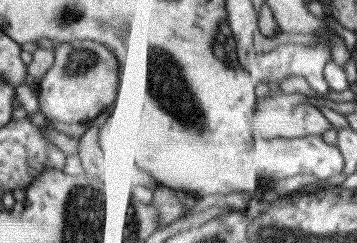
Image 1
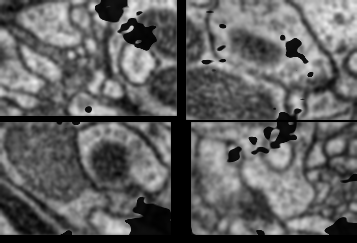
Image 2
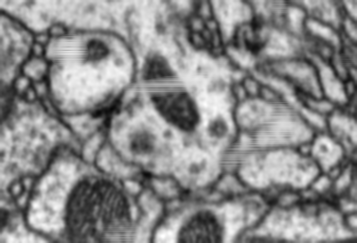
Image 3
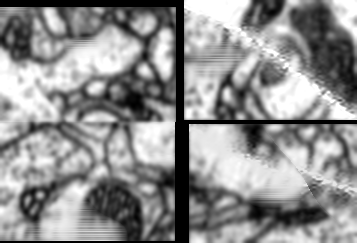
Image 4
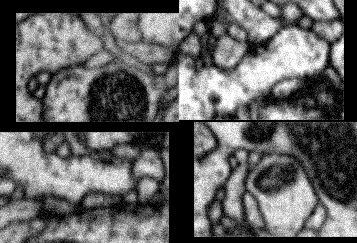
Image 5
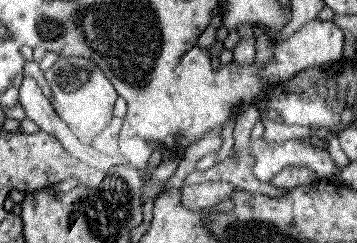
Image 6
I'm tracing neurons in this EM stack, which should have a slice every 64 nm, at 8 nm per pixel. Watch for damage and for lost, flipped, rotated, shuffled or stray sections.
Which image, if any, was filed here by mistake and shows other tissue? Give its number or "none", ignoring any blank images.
2

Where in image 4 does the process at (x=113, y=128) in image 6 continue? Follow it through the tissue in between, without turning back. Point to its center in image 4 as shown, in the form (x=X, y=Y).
(x=120, y=157)

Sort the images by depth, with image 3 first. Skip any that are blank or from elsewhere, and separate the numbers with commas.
3, 1, 4, 5, 6

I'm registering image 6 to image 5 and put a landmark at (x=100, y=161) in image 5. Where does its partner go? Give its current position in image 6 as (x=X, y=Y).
(x=295, y=141)

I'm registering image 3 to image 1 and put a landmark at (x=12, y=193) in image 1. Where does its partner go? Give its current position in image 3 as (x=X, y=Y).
(x=23, y=184)

